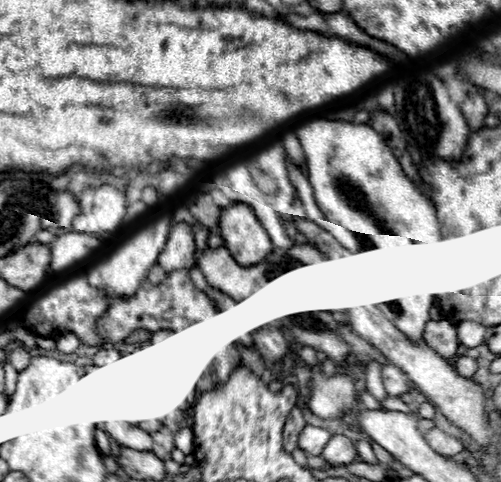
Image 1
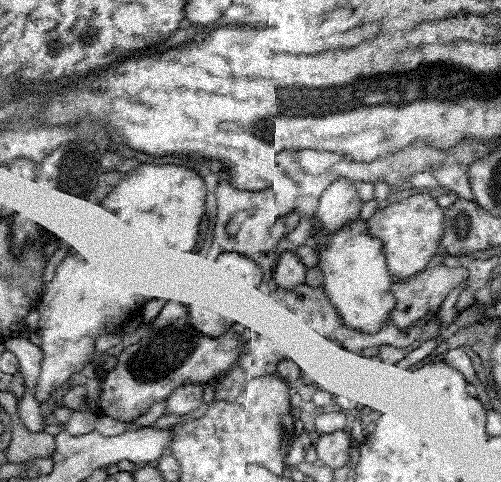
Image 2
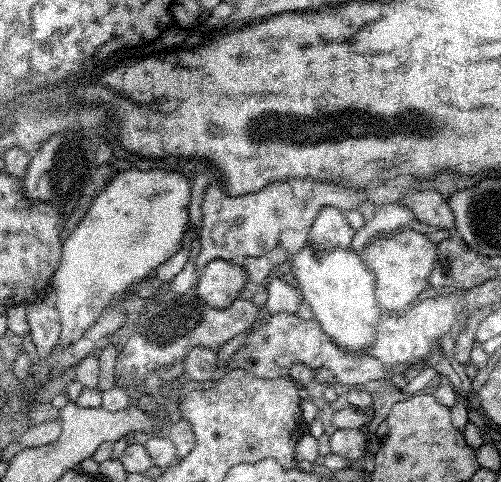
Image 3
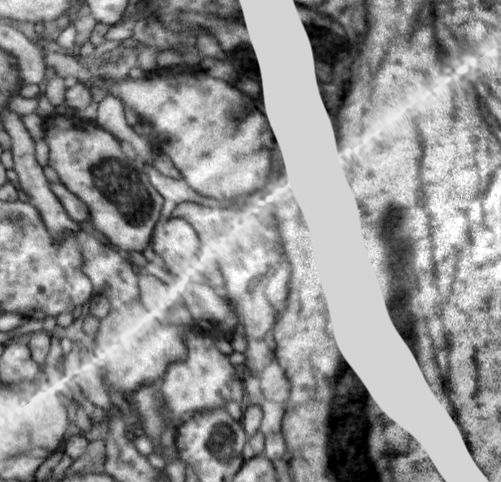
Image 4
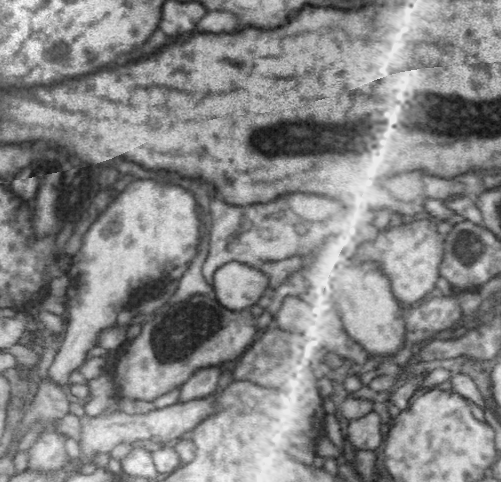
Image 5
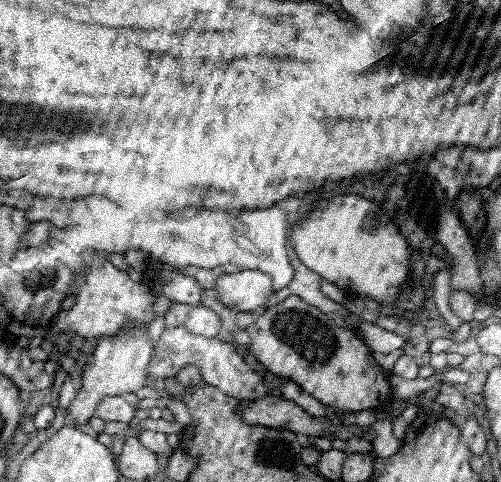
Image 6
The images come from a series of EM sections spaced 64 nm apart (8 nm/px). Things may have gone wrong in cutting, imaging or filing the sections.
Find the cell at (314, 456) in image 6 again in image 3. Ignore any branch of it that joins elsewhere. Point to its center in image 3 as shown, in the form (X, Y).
(183, 437)

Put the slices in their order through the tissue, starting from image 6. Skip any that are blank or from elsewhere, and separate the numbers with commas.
6, 4, 5, 2, 3, 1

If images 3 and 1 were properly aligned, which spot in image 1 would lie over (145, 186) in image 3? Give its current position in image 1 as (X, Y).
(349, 143)

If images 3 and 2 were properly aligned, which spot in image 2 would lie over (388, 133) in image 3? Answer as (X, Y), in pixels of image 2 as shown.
(404, 93)

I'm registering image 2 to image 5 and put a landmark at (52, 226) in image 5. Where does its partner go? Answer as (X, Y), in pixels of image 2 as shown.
(27, 254)

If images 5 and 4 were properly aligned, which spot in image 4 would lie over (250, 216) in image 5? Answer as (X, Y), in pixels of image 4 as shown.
(263, 230)

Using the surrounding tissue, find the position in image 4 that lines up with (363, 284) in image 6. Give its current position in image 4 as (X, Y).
(172, 129)

